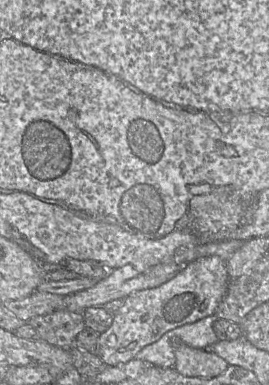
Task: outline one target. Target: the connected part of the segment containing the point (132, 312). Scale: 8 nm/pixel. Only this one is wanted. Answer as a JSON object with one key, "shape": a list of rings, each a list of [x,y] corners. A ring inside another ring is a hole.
{"shape":[[[217,255],[198,257],[164,284],[129,294],[114,314],[111,326],[100,334],[97,355],[107,366],[134,359],[144,347],[158,341],[168,331],[215,314],[227,287],[226,260]]]}

